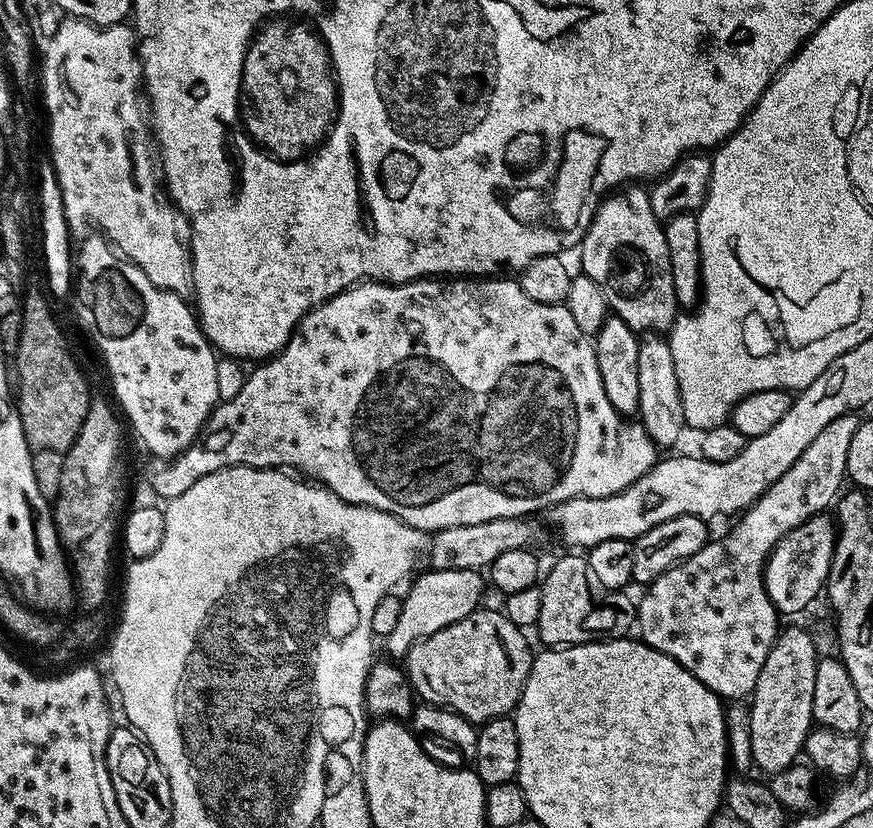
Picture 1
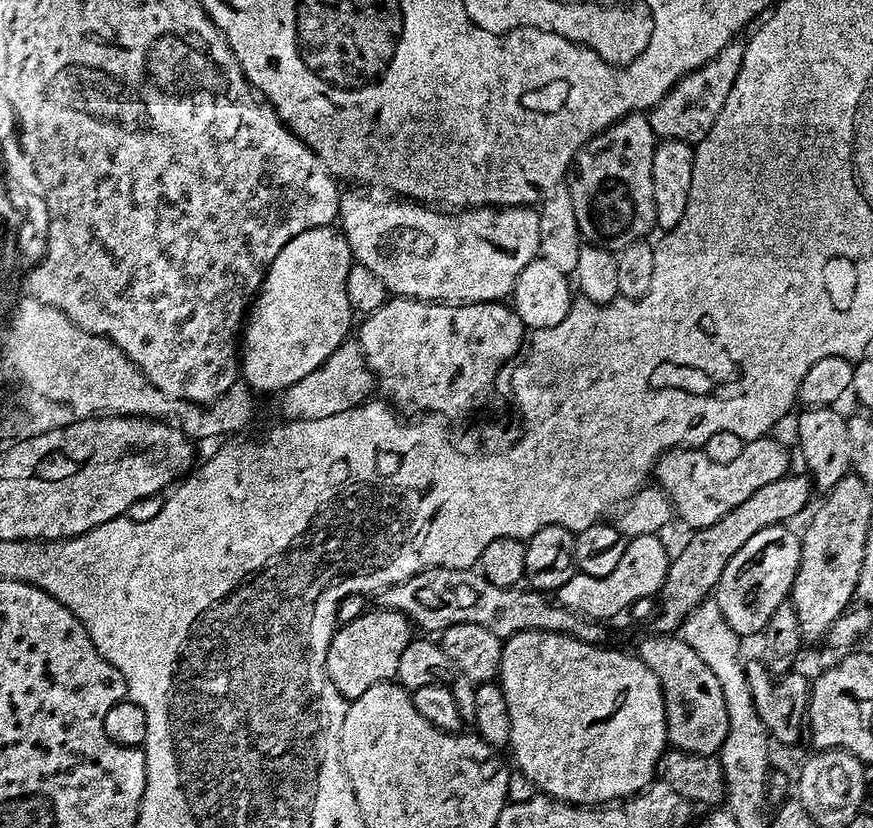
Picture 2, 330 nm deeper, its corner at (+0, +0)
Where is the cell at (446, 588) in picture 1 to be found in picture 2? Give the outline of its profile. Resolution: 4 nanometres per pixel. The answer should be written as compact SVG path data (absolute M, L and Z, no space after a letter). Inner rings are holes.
M368 610L349 624L337 627L328 648L328 673L344 699L357 700L370 686L389 683L398 670L402 650L414 638L414 625L401 614L391 610Z

